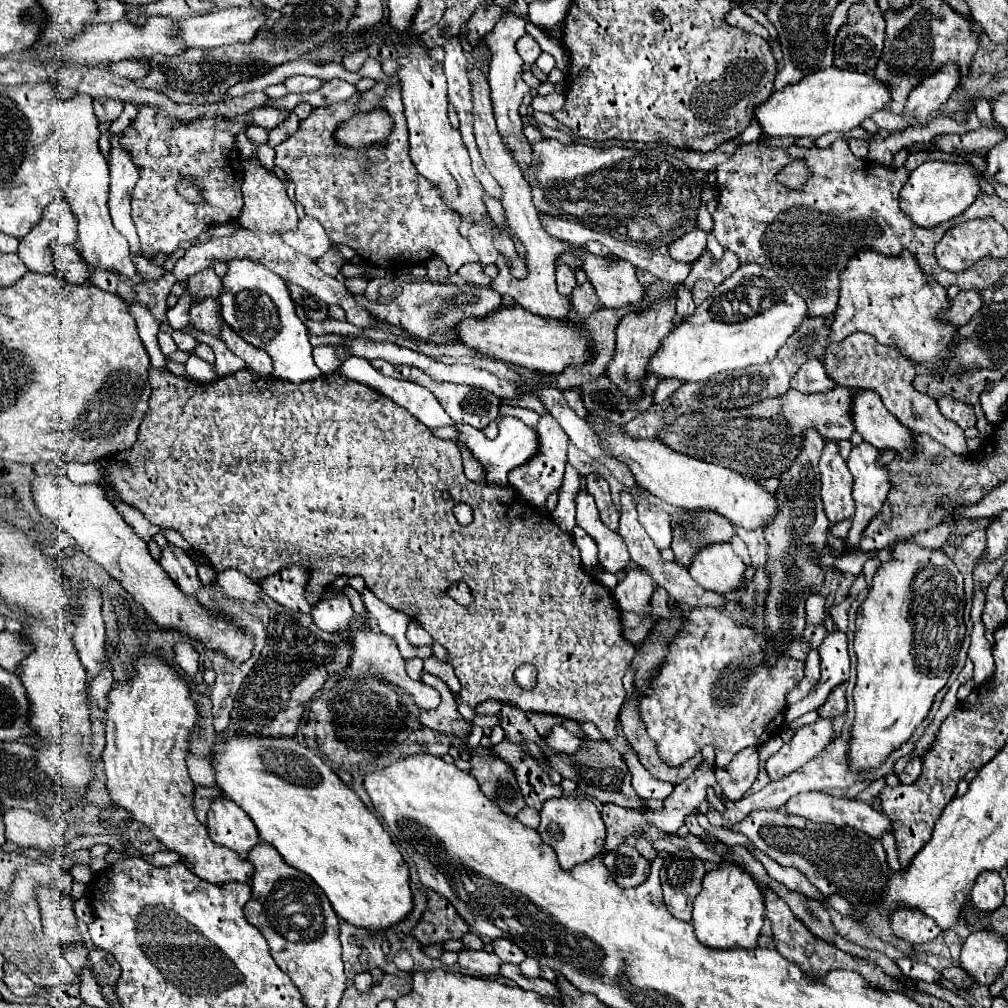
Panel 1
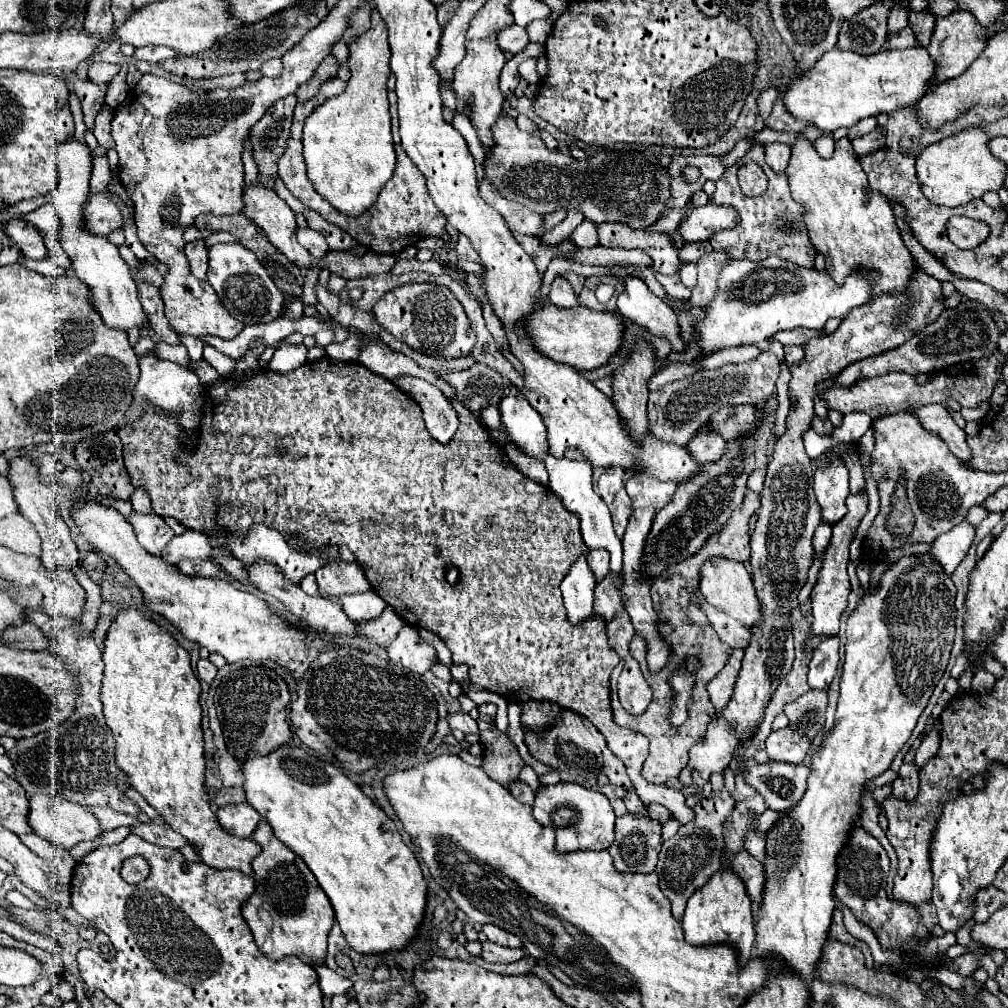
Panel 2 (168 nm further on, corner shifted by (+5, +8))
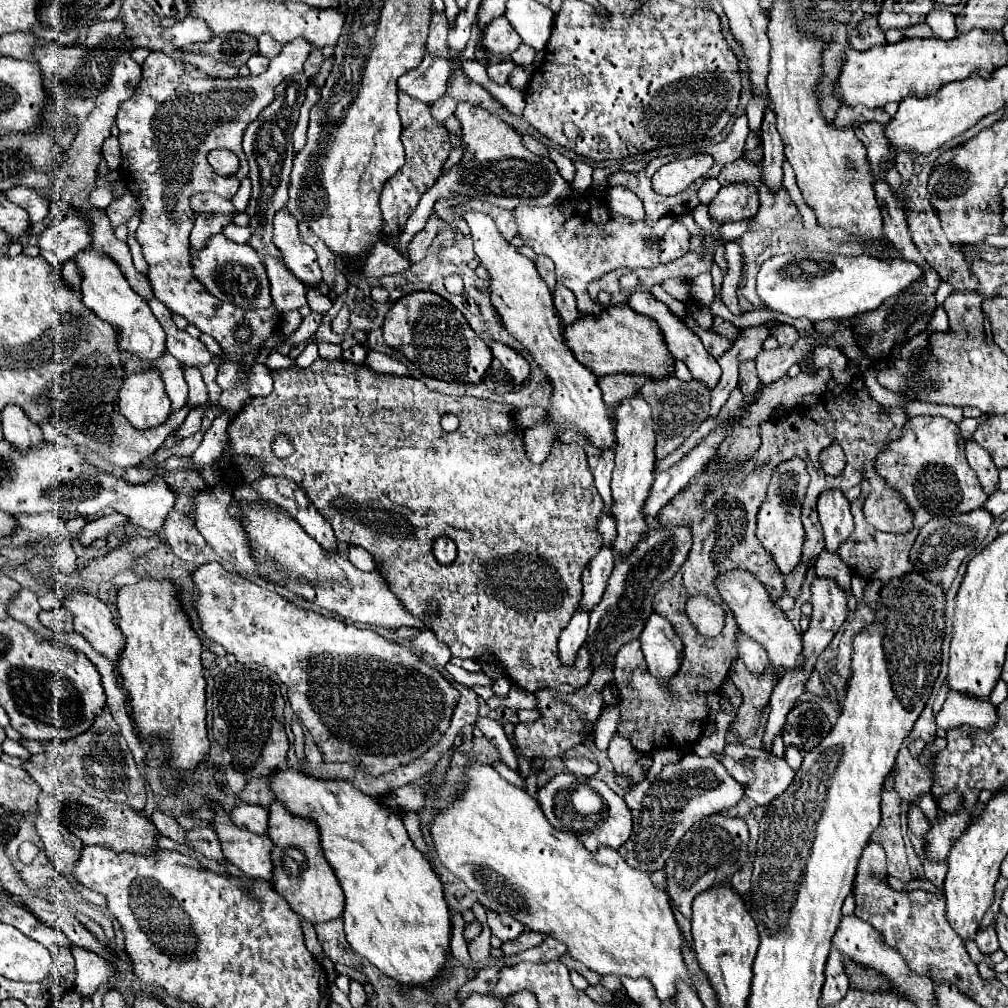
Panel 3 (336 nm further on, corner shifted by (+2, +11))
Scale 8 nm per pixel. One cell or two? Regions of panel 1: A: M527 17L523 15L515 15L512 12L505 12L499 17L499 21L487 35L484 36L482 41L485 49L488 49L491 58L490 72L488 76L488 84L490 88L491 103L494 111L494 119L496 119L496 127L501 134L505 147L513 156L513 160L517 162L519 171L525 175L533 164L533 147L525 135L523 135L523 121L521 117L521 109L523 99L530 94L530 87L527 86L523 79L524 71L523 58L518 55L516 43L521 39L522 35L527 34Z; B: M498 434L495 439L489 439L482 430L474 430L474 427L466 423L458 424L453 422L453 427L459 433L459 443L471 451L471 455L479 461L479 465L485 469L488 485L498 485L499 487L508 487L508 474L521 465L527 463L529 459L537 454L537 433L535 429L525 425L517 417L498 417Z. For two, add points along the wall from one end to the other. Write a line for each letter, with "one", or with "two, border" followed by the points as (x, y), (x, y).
A: one
B: one

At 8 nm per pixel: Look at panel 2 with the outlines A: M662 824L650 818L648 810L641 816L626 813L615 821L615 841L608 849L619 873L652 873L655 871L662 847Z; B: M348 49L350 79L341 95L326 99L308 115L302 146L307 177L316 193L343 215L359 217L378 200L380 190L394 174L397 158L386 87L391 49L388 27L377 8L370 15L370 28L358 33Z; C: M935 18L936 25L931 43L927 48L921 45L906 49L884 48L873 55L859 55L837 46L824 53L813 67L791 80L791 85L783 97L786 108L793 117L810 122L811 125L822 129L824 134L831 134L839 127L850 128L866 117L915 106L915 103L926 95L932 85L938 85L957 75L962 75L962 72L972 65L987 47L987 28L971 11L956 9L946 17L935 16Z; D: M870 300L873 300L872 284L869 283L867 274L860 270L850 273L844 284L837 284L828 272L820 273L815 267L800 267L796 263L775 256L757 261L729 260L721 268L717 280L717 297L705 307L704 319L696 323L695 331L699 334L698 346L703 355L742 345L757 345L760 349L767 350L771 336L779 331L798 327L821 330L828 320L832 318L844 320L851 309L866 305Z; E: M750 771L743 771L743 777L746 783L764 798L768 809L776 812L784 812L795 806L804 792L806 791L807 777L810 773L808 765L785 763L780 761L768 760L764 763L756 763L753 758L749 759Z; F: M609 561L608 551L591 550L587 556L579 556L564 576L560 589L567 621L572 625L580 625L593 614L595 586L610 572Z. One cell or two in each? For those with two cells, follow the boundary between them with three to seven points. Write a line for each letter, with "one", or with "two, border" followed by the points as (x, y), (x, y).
A: one
B: one
C: two, border (927, 47), (928, 54), (935, 65), (935, 73), (931, 79), (932, 84)
D: one
E: one
F: two, border (587, 556), (587, 565), (594, 575), (596, 583)

